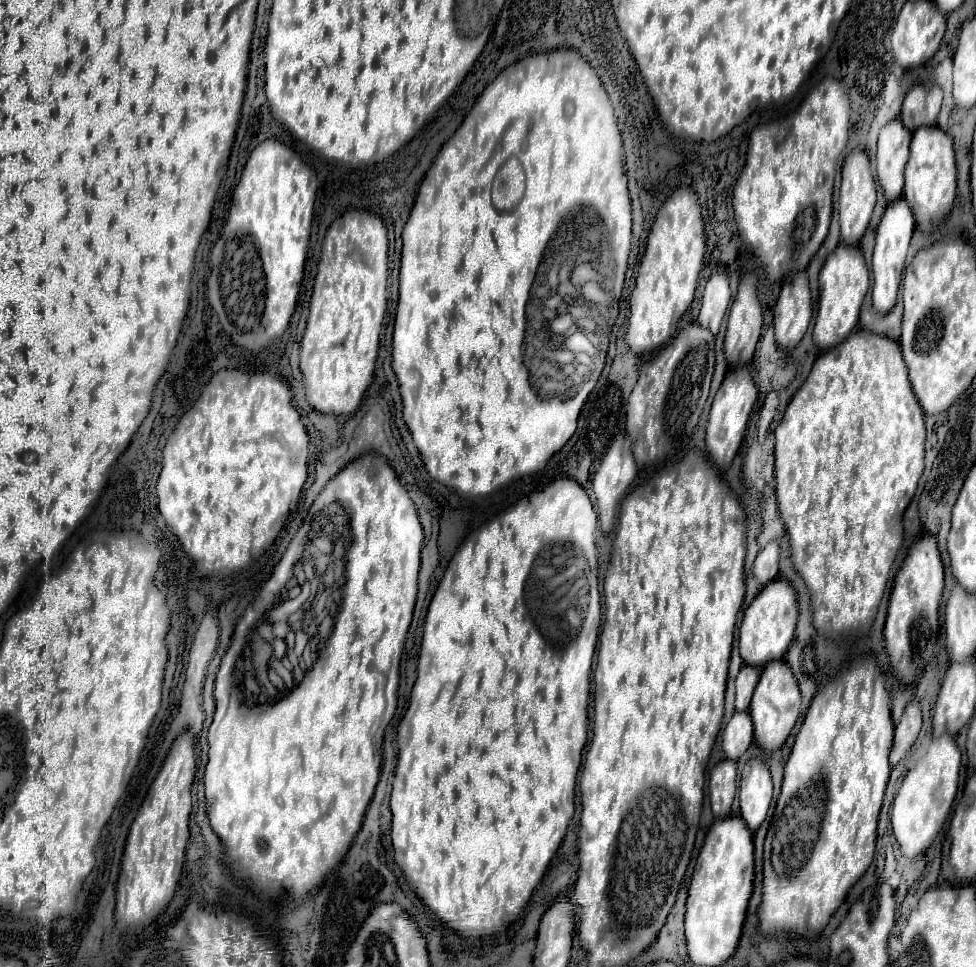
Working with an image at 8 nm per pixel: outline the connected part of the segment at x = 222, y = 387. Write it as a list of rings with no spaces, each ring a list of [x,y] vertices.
[[[221,370],[211,378],[211,384],[207,384],[207,388],[201,392],[199,400],[193,404],[193,408],[181,416],[177,428],[169,436],[169,440],[167,440],[165,448],[163,448],[163,470],[161,470],[159,480],[157,480],[159,512],[165,518],[171,532],[183,544],[185,554],[195,564],[201,578],[209,578],[209,576],[219,578],[219,576],[229,576],[229,574],[233,574],[237,570],[243,570],[243,568],[251,566],[253,560],[257,560],[275,542],[277,534],[283,530],[283,524],[285,524],[287,516],[299,504],[299,496],[301,496],[303,484],[307,480],[307,454],[309,454],[307,446],[309,446],[309,434],[305,432],[301,416],[299,416],[299,412],[295,410],[295,406],[291,402],[289,386],[283,380],[277,380],[267,372],[241,376],[241,372],[235,372],[235,370]]]

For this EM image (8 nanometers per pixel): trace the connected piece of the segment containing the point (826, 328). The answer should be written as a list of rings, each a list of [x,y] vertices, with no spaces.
[[[839,244],[837,250],[827,256],[819,274],[819,290],[821,294],[819,294],[817,320],[813,328],[813,342],[819,350],[829,350],[841,344],[857,328],[859,308],[869,290],[869,270],[857,246]]]

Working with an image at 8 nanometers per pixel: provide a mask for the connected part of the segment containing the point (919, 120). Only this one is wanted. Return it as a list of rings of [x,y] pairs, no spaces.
[[[937,84],[913,86],[907,92],[899,114],[903,126],[911,132],[921,126],[935,126],[937,114],[941,110],[941,100],[943,100],[943,90]]]

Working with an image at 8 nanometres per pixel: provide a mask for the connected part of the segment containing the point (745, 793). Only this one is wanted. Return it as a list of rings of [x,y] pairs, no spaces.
[[[761,760],[747,762],[739,784],[739,802],[741,802],[741,816],[751,832],[755,832],[763,824],[771,798],[773,798],[773,784],[769,768]]]

